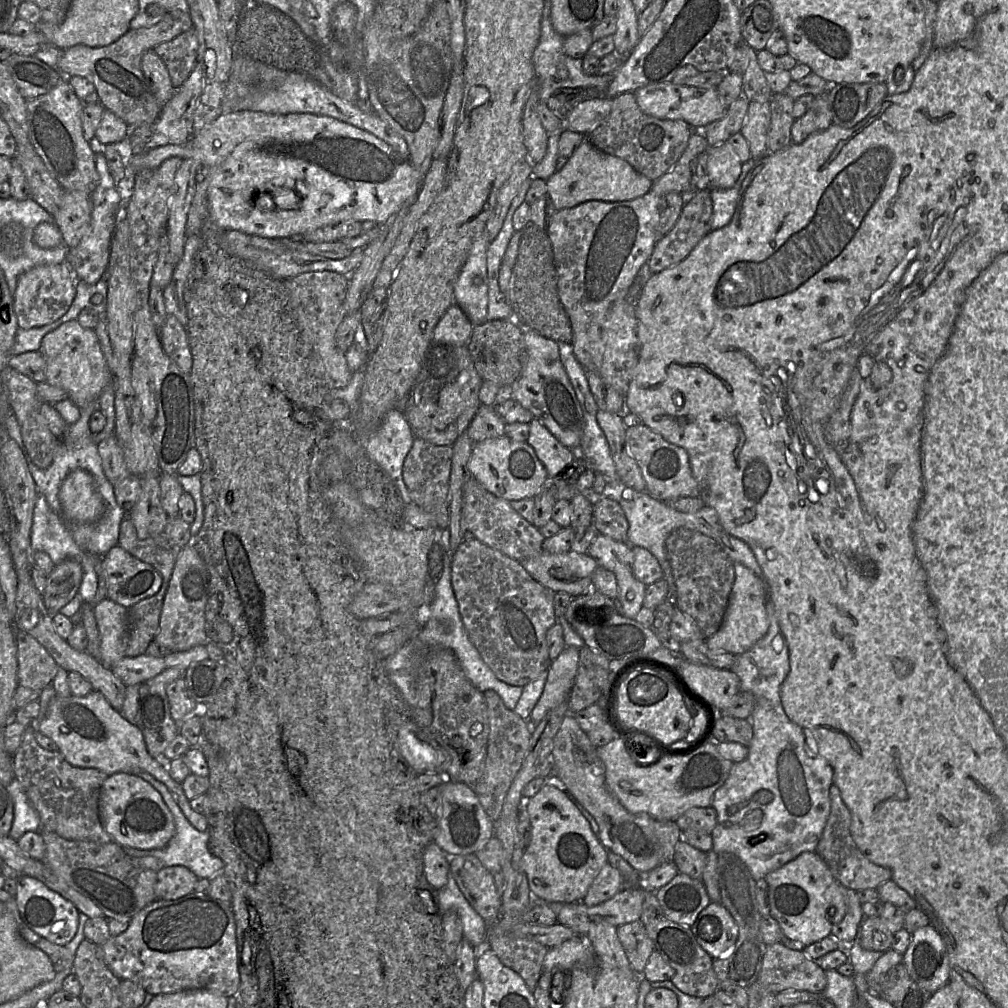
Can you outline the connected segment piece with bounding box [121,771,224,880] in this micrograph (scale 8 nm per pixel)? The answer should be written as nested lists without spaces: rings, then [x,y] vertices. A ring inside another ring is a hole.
[[[140,771],[139,773],[133,774],[138,776],[139,778],[145,780],[150,785],[152,785],[162,796],[165,804],[173,815],[174,823],[175,823],[175,833],[168,844],[159,849],[136,849],[128,846],[121,846],[123,850],[133,856],[133,857],[143,857],[143,856],[153,856],[157,858],[163,867],[168,866],[185,866],[190,871],[192,871],[197,878],[205,878],[211,880],[213,876],[219,875],[222,873],[224,868],[223,861],[214,856],[208,849],[208,840],[209,834],[207,831],[201,832],[195,829],[189,821],[184,816],[181,811],[174,795],[169,791],[167,786],[165,786],[162,782],[156,780],[152,775],[147,772]]]

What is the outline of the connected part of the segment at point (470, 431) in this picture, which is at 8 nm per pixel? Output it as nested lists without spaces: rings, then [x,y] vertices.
[[[481,404],[465,431],[474,443],[478,443],[506,436],[505,425],[493,406]]]

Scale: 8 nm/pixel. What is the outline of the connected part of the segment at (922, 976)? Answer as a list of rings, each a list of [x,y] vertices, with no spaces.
[[[931,924],[911,934],[902,961],[910,977],[931,995],[950,979],[950,964],[943,938]]]

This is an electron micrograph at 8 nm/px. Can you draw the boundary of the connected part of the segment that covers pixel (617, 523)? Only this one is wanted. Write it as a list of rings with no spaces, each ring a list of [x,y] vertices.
[[[605,495],[592,496],[592,513],[599,534],[627,541],[628,522],[617,501]]]

